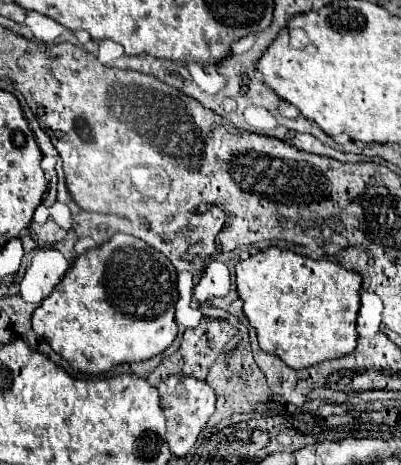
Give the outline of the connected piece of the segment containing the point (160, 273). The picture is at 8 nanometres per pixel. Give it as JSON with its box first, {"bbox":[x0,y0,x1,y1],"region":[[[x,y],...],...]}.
{"bbox":[33,233,177,373],"region":[[[115,233],[107,243],[85,251],[73,261],[55,291],[35,309],[33,331],[45,339],[53,351],[67,359],[73,369],[85,373],[103,373],[113,365],[145,361],[163,353],[177,337],[177,299],[177,271],[171,261],[141,239],[127,233]]]}

